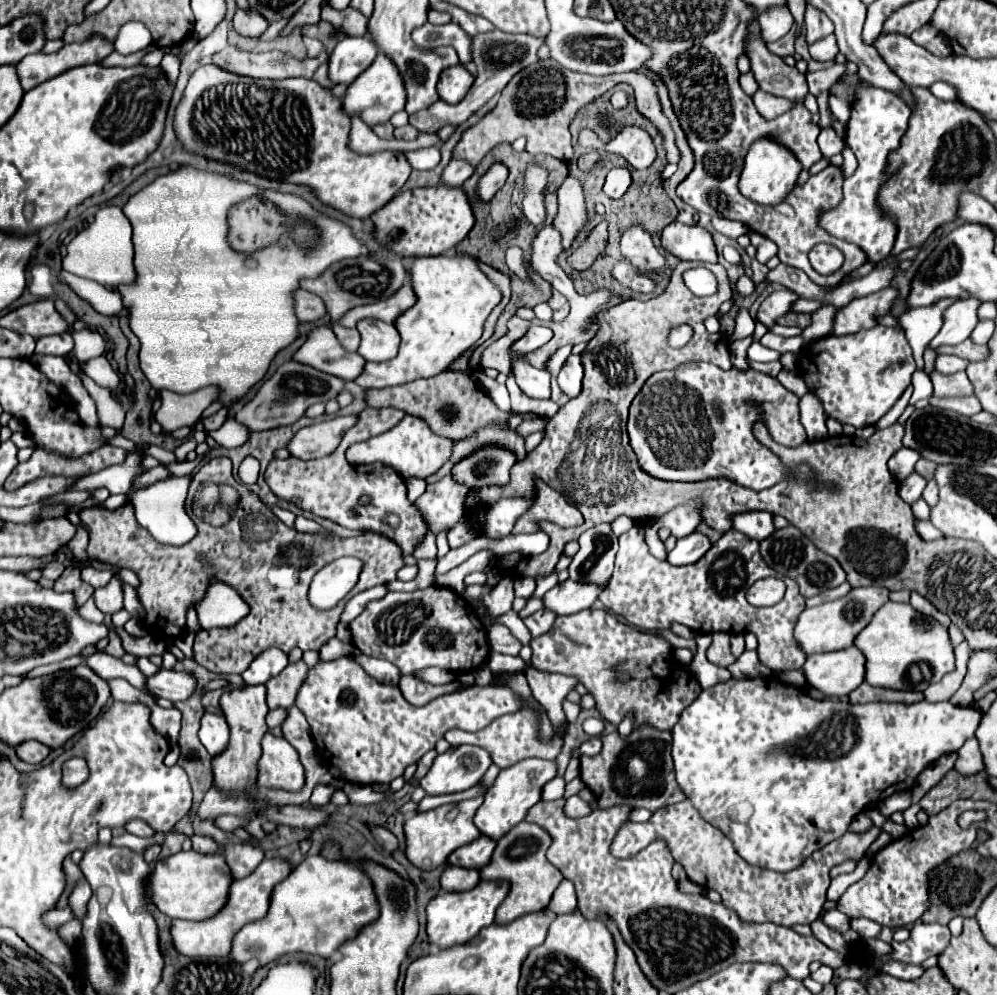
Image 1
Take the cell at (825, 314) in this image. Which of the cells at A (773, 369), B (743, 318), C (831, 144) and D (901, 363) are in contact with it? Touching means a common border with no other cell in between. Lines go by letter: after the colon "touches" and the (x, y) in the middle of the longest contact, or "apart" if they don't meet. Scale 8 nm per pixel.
A: apart
B: apart
C: apart
D: touches (818, 337)

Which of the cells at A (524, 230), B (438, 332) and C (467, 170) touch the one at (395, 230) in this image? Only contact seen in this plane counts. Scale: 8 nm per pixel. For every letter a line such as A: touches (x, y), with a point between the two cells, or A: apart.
A: touches (473, 215)
B: touches (433, 255)
C: touches (451, 185)

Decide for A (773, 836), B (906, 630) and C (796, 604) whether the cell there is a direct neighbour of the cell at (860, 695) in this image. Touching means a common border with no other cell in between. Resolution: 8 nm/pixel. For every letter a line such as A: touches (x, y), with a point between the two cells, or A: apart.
A: touches (886, 701)
B: touches (891, 688)
C: apart

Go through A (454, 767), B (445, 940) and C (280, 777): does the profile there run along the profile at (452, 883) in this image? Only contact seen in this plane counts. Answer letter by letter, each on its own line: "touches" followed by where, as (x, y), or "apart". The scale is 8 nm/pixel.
A: apart
B: touches (461, 891)
C: apart

